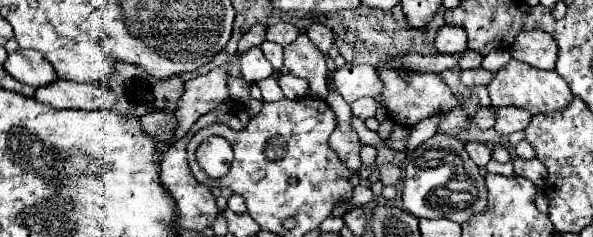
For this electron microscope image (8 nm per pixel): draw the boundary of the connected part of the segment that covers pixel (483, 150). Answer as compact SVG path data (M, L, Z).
M467 143L465 149L479 167L485 167L491 161L491 149L485 143Z

